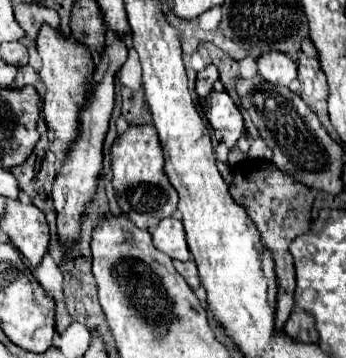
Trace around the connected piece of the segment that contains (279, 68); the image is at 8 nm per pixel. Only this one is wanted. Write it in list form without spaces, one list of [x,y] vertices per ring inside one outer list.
[[[269,53],[259,59],[259,73],[273,85],[285,85],[297,79],[297,63],[283,53]]]

